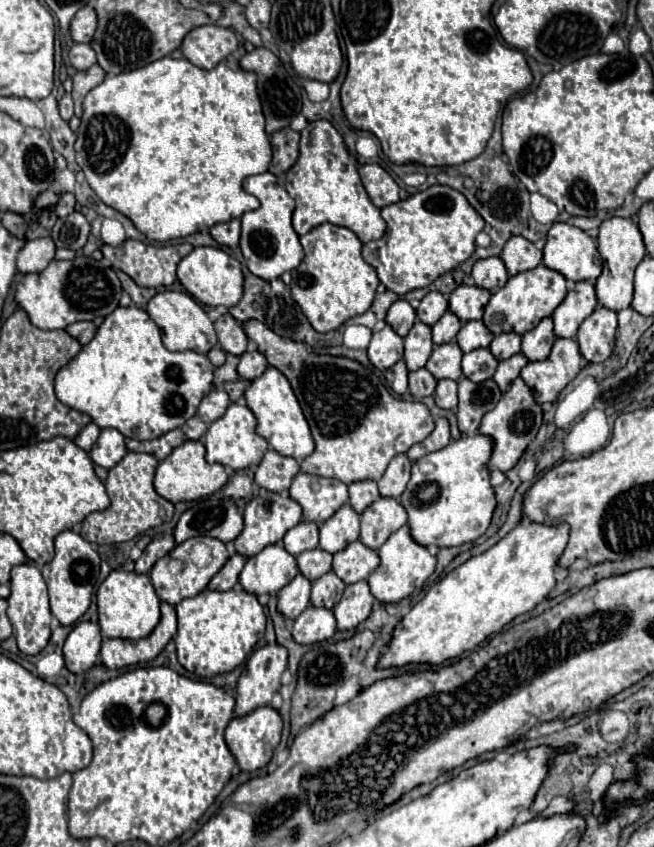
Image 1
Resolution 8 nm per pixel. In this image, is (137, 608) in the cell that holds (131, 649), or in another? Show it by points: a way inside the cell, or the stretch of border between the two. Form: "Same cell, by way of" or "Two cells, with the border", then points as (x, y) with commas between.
Two cells, with the border (103, 638), (131, 640), (146, 638), (159, 623), (162, 601)

